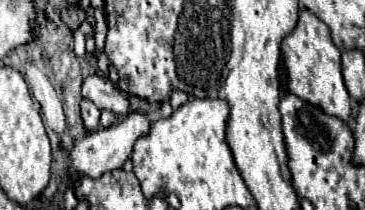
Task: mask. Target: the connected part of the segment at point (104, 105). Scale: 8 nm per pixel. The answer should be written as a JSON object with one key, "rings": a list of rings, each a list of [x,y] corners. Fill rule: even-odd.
{"rings":[[[86,76],[82,84],[82,96],[92,100],[100,110],[110,110],[116,116],[126,116],[130,112],[130,100],[104,76]]]}

